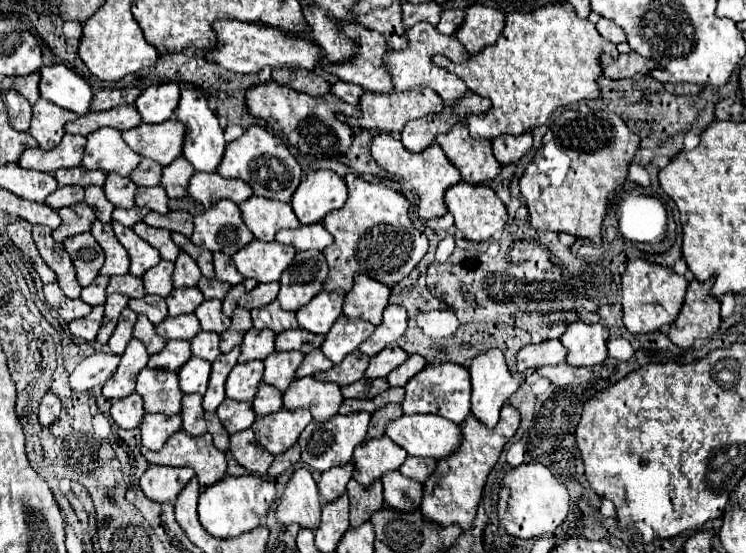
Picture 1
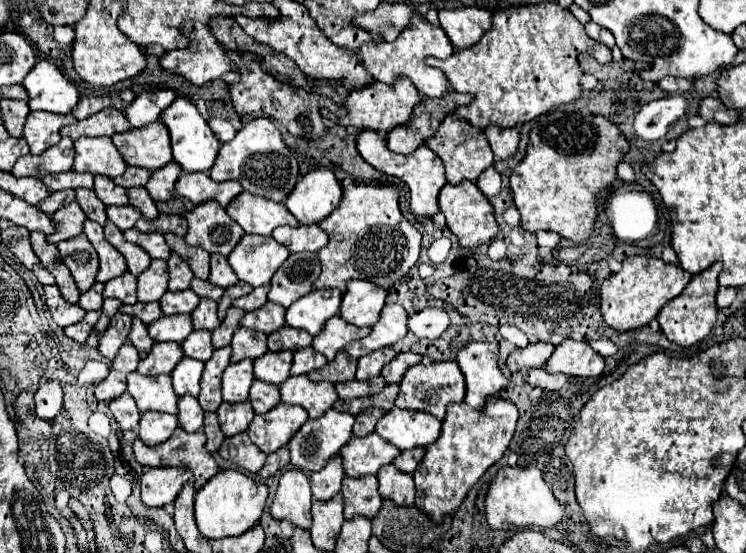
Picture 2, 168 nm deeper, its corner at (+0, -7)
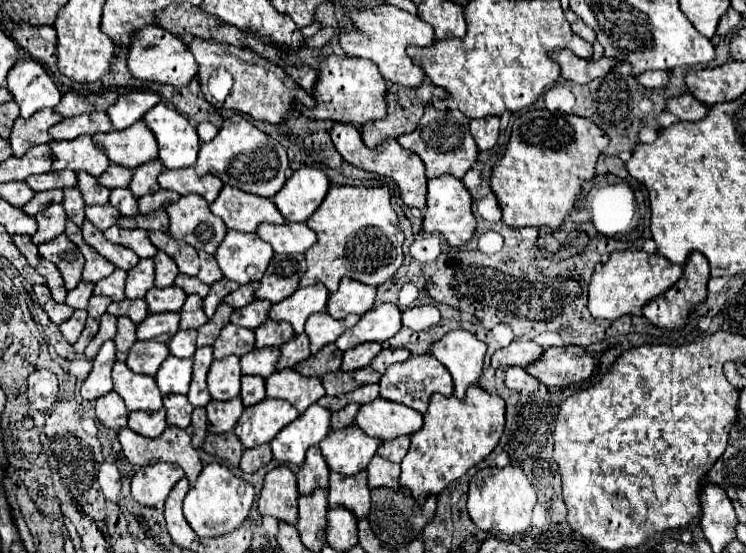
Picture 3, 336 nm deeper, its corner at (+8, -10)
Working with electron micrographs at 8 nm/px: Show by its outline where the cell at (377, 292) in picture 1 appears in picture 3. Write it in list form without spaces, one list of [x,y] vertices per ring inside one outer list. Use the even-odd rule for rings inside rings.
[[[343,278],[339,290],[329,296],[327,312],[335,320],[343,320],[349,314],[363,316],[373,308],[373,300],[375,300],[375,288],[363,286],[361,282],[355,282],[351,278]]]

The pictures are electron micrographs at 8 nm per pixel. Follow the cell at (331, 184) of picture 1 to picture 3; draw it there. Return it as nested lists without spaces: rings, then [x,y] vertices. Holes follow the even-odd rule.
[[[303,166],[293,172],[283,190],[275,194],[273,202],[287,222],[307,222],[309,216],[321,206],[329,190],[325,172],[313,166]]]

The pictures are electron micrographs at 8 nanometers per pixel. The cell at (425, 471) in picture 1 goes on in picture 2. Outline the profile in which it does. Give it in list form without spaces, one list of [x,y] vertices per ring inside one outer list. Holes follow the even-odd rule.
[[[413,447],[411,451],[401,451],[399,455],[397,455],[397,459],[393,461],[393,465],[399,469],[399,471],[407,471],[407,473],[413,473],[415,469],[417,469],[417,465],[421,463],[421,459],[423,459],[423,449],[421,447]]]

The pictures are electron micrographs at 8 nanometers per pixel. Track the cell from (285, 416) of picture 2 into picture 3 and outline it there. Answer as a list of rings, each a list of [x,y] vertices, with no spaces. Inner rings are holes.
[[[265,398],[263,402],[245,408],[235,426],[235,434],[245,448],[257,448],[269,444],[295,418],[299,418],[299,412],[289,402]]]

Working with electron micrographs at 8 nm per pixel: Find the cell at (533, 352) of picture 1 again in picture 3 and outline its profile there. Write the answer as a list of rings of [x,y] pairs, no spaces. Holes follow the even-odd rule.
[[[513,340],[507,348],[501,348],[493,354],[491,366],[505,370],[507,366],[521,366],[527,368],[527,364],[539,360],[543,354],[543,348],[537,346],[531,340]]]

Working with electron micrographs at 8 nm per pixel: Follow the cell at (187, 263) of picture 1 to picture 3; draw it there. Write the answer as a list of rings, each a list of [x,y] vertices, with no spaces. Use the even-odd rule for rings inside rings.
[[[157,252],[157,256],[153,258],[153,262],[155,262],[155,286],[157,288],[173,286],[173,280],[179,274],[177,264],[165,252]]]

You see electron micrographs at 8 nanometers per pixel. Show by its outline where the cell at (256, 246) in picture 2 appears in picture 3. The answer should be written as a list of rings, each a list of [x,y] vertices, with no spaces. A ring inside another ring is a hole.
[[[229,230],[225,240],[219,244],[219,250],[215,254],[219,268],[223,270],[223,274],[239,284],[249,284],[249,282],[259,282],[273,258],[273,248],[271,244],[263,242],[257,234],[245,234],[245,232],[237,232],[237,230]]]

